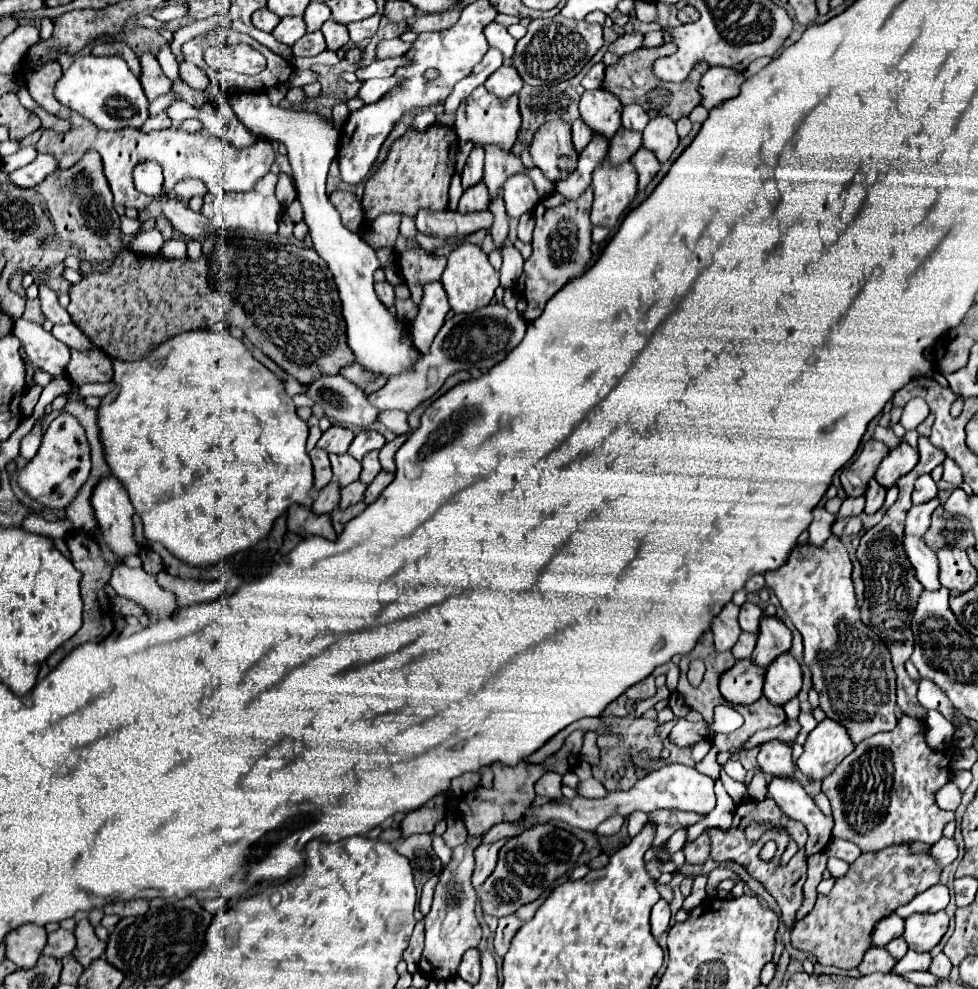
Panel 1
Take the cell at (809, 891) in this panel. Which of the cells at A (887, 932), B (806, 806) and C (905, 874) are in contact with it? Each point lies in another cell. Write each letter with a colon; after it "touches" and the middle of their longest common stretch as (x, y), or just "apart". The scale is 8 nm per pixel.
A: apart
B: touches (815, 853)
C: touches (811, 909)

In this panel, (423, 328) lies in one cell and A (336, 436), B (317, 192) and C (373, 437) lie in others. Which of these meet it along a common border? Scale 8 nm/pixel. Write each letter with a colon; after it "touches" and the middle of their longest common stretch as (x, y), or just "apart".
A: apart
B: touches (412, 341)
C: apart

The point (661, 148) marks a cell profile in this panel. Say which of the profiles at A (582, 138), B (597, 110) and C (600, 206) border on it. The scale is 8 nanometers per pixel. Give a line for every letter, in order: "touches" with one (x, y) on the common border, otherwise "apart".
A: apart
B: apart
C: apart

